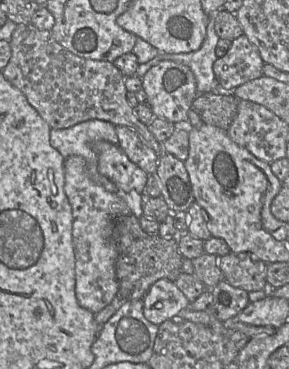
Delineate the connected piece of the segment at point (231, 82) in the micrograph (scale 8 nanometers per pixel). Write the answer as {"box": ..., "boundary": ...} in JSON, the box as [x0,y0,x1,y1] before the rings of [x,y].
{"box":[213,34,263,91],"boundary":[[[245,34],[231,41],[227,53],[213,64],[214,75],[222,88],[233,91],[236,87],[263,75],[259,51]]]}

